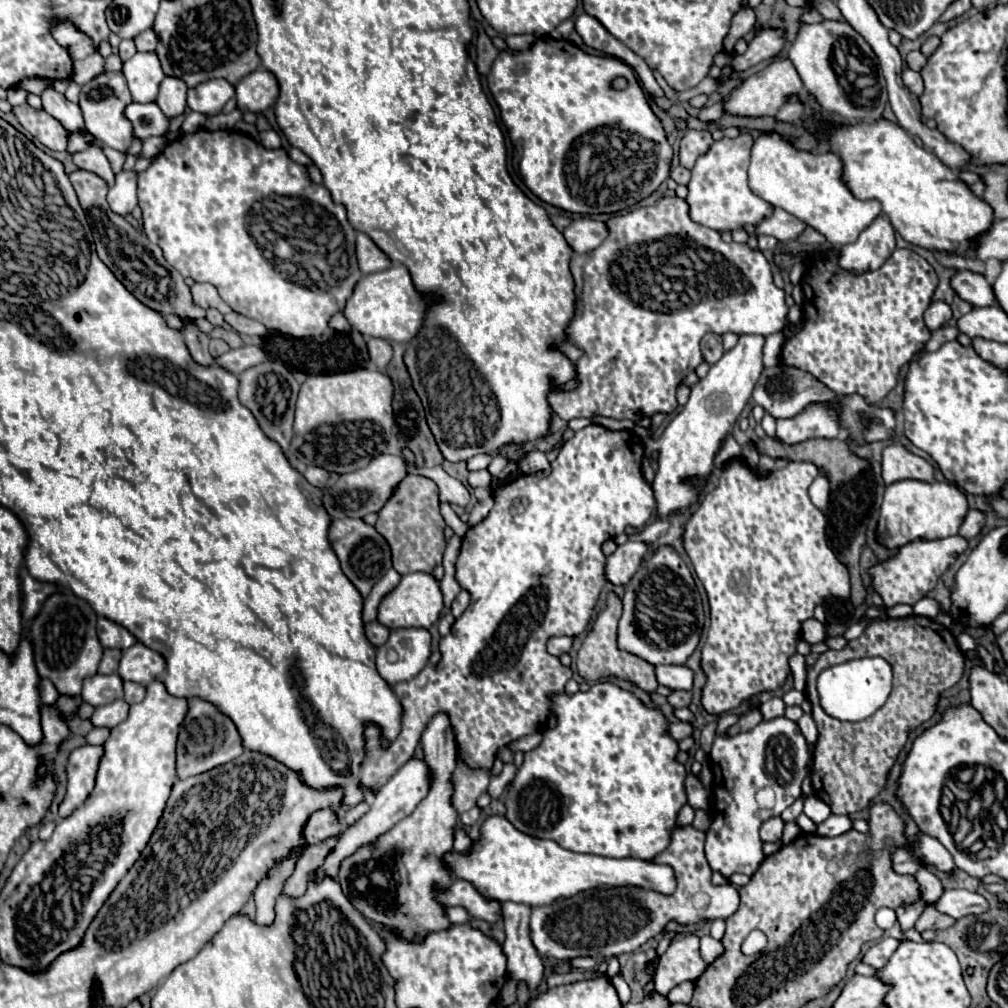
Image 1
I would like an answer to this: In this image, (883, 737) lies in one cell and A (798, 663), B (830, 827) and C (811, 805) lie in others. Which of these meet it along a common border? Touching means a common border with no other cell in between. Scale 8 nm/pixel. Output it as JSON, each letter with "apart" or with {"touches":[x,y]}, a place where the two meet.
{"A":{"touches":[805,679]},"B":{"touches":[839,814]},"C":{"touches":[823,801]}}

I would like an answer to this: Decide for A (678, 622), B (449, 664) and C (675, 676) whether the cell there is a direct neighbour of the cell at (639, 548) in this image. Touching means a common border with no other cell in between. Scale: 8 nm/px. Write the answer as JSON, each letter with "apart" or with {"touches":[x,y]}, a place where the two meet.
{"A":{"touches":[638,568]},"B":{"touches":[603,569]},"C":"apart"}

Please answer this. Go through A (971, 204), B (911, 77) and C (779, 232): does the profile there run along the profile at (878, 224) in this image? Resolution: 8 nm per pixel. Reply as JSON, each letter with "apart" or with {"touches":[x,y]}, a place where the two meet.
{"A":{"touches":[889,221]},"B":"apart","C":"apart"}

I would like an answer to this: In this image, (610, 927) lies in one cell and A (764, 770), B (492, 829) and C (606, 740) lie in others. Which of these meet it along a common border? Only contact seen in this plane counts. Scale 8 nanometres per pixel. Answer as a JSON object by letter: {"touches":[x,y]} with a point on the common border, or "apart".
{"A":{"touches":[705,855]},"B":{"touches":[622,886]},"C":{"touches":[668,844]}}

